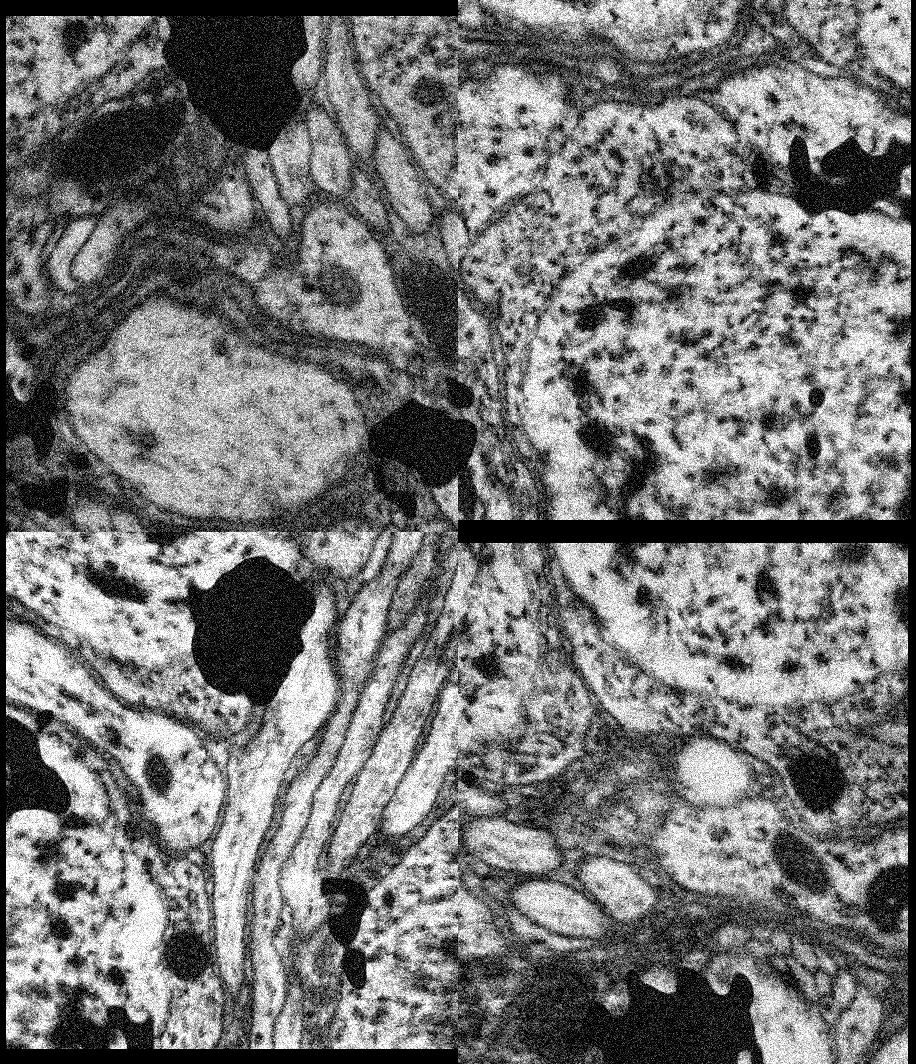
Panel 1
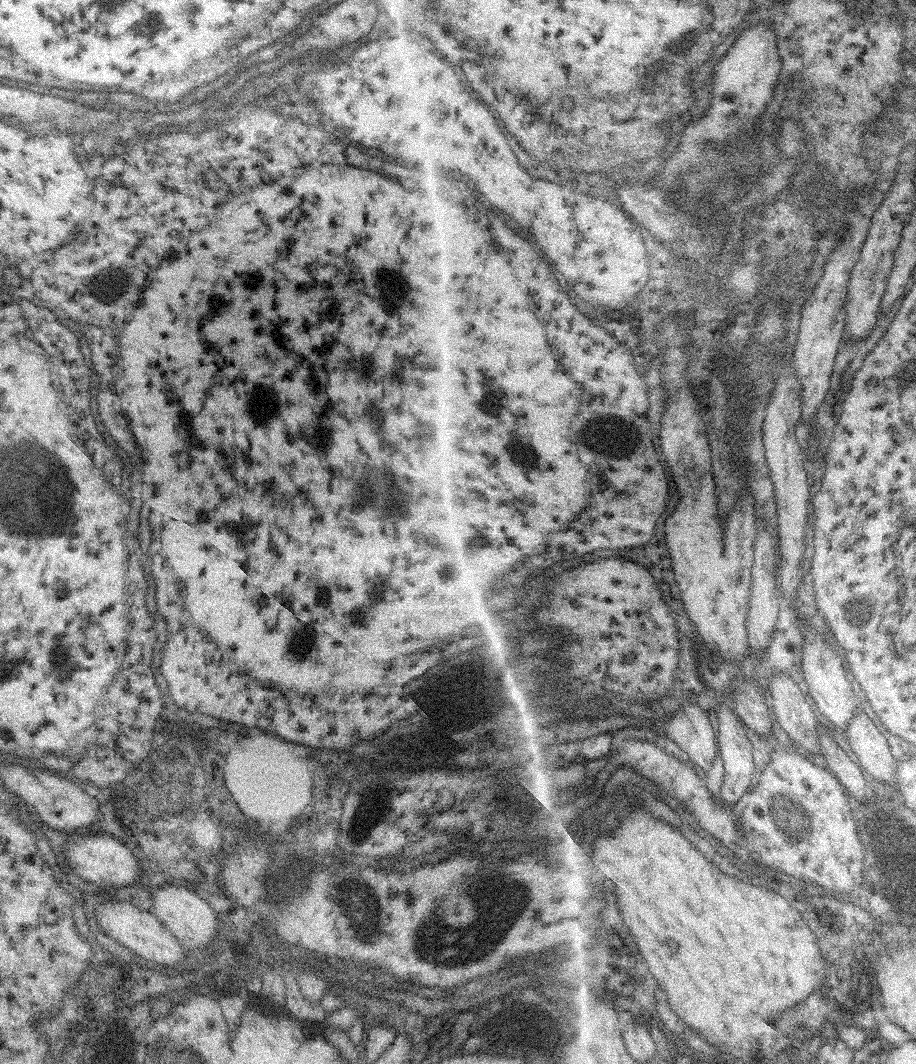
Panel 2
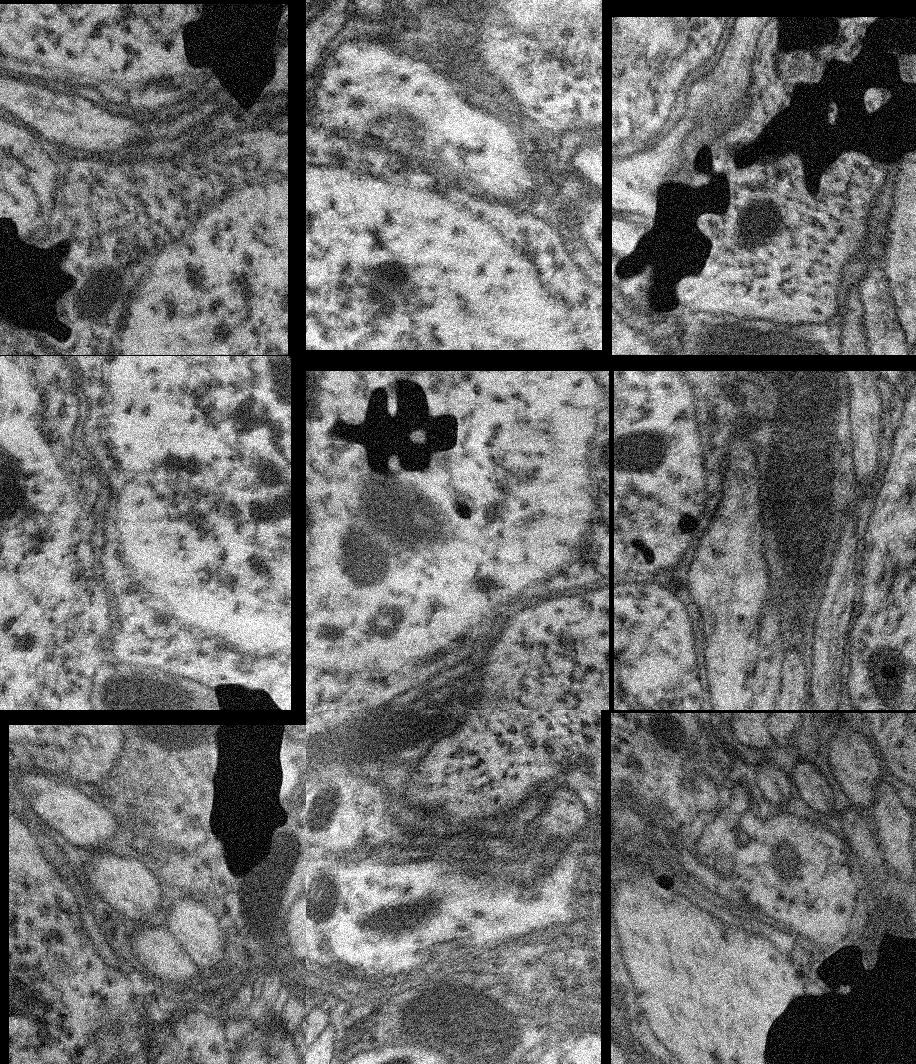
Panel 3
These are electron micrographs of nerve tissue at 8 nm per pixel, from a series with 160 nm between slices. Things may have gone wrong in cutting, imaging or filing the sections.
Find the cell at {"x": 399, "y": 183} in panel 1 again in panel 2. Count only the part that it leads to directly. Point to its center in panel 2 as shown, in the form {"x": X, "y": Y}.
{"x": 870, "y": 747}

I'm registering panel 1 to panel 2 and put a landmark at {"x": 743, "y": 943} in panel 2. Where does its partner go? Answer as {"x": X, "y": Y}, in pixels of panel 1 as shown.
{"x": 301, "y": 447}

